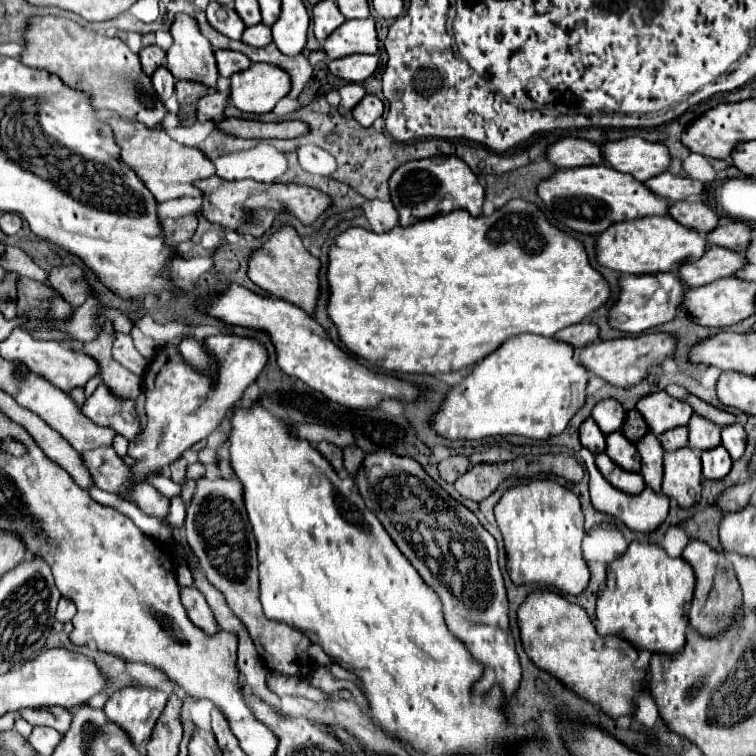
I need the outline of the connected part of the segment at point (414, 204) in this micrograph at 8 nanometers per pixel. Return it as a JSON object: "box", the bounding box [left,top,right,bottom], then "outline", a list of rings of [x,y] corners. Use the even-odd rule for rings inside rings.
{"box":[389,156,485,226],"outline":[[[435,156],[425,160],[411,160],[405,166],[395,168],[389,178],[391,202],[399,212],[399,224],[411,226],[423,218],[435,214],[447,214],[451,210],[467,210],[471,216],[481,214],[481,204],[485,200],[485,190],[477,176],[459,156]]]}

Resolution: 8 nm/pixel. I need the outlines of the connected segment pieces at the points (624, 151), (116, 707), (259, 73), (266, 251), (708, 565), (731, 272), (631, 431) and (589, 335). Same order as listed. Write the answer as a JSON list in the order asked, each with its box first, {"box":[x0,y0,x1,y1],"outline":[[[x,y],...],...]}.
[{"box":[603,136,671,182],"outline":[[[637,136],[607,142],[603,156],[611,168],[627,172],[641,182],[663,174],[671,166],[671,154],[665,144],[647,142]]]},{"box":[103,688,167,746],"outline":[[[125,688],[117,690],[107,700],[103,710],[105,716],[113,724],[123,728],[129,740],[135,746],[139,746],[151,736],[157,716],[165,708],[165,702],[159,702],[157,698],[167,698],[167,696],[151,688]]]},{"box":[231,62,291,114],"outline":[[[255,62],[247,70],[231,76],[231,102],[251,114],[265,114],[287,96],[291,90],[291,76],[265,62]]]},{"box":[247,226,321,316],"outline":[[[285,226],[279,232],[275,232],[265,246],[261,246],[257,252],[251,254],[247,274],[259,288],[269,292],[271,296],[287,300],[299,306],[301,310],[305,310],[309,316],[313,316],[319,302],[319,294],[321,294],[319,268],[321,268],[321,262],[315,256],[311,256],[311,252],[303,246],[299,234],[293,228]]]},{"box":[683,540,741,636],"outline":[[[689,540],[689,544],[683,550],[683,558],[693,566],[697,576],[695,596],[689,610],[689,622],[697,632],[705,636],[715,636],[733,622],[737,606],[741,604],[741,588],[735,578],[733,566],[727,566],[727,558],[723,552],[713,550],[703,540]]]},{"box":[679,246,747,288],"outline":[[[709,246],[705,254],[695,262],[685,262],[679,268],[681,280],[689,288],[711,284],[719,278],[735,276],[737,270],[747,266],[747,256],[735,250],[727,250],[723,246]]]},{"box":[621,410,649,442],"outline":[[[631,410],[631,412],[627,412],[627,418],[625,418],[625,422],[623,422],[621,432],[623,432],[631,442],[637,442],[639,438],[643,438],[643,436],[649,432],[649,428],[647,428],[643,416],[641,416],[637,410]]]},{"box":[555,320,599,348],"outline":[[[585,320],[581,324],[573,324],[569,328],[559,330],[555,334],[555,338],[563,340],[563,342],[569,342],[575,348],[583,348],[583,346],[599,340],[599,326],[593,324],[593,322],[589,322],[589,320]]]}]

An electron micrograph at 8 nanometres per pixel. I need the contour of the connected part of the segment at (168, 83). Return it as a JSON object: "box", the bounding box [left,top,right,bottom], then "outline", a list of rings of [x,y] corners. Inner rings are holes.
{"box":[151,66,175,100],"outline":[[[159,66],[159,70],[155,70],[155,74],[151,78],[153,78],[153,86],[155,86],[155,92],[159,94],[159,98],[167,100],[175,88],[173,74],[165,66]]]}

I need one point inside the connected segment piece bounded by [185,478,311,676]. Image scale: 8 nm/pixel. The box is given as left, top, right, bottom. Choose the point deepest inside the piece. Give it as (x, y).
(216, 527)

